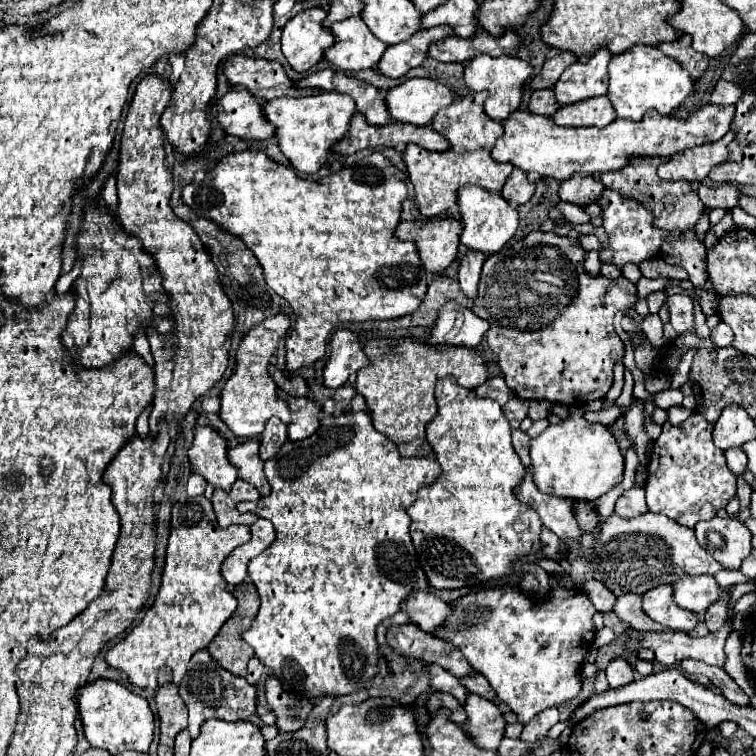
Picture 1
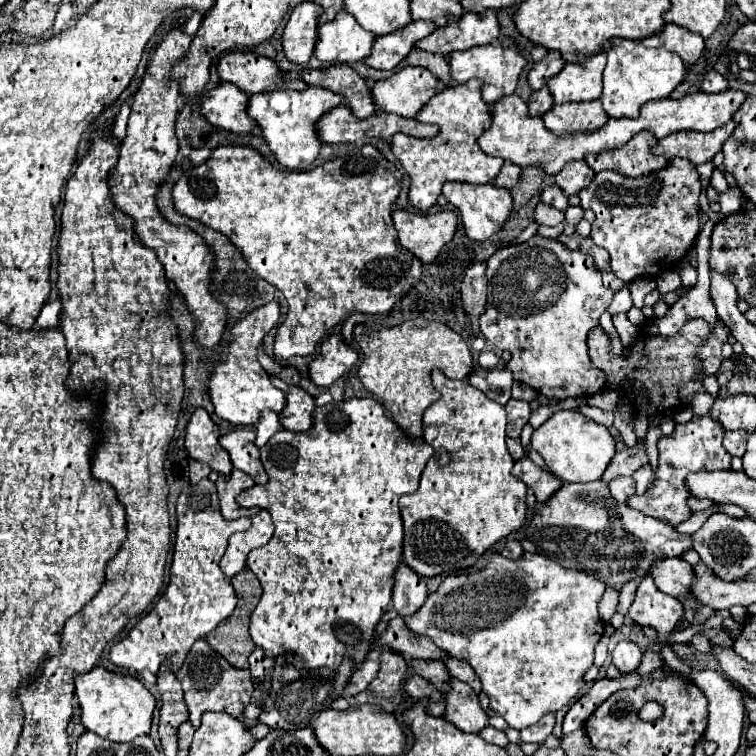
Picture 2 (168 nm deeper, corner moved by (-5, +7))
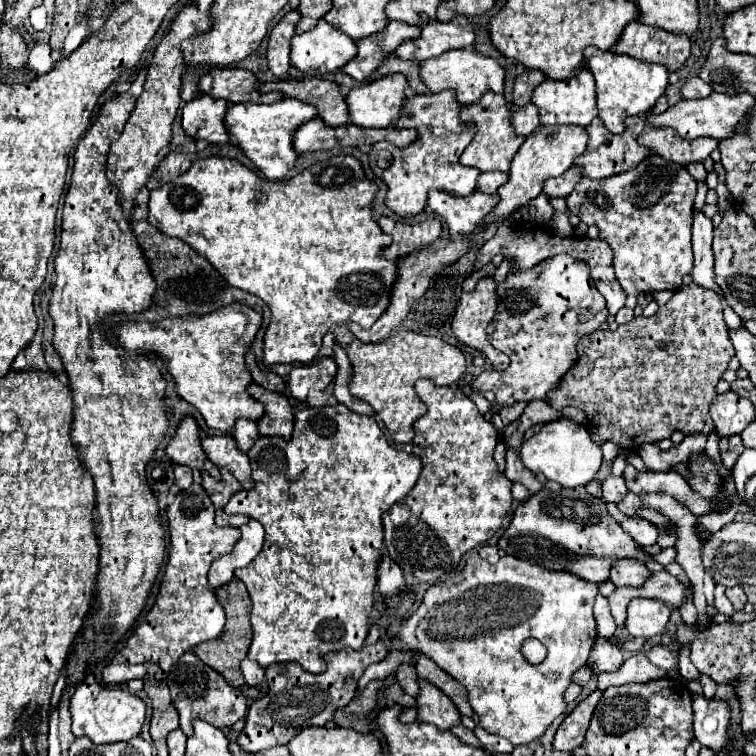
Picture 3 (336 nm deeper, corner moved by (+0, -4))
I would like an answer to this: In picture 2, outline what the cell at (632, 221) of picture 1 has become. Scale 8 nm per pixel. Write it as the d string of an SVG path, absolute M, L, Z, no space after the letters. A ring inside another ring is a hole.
M671 159L663 171L639 179L601 171L579 197L581 207L591 209L597 217L591 239L609 251L611 271L629 283L641 275L659 275L661 271L675 269L687 255L699 233L699 193L701 185L695 165L683 159Z

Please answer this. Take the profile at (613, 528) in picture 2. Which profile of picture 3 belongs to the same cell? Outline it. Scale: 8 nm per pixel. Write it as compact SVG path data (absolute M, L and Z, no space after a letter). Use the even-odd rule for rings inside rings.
M542 488L522 502L512 516L510 526L498 540L498 548L506 554L538 564L548 570L564 570L600 584L608 580L610 566L616 558L648 560L648 554L610 518L606 504L590 496L584 488L552 492Z

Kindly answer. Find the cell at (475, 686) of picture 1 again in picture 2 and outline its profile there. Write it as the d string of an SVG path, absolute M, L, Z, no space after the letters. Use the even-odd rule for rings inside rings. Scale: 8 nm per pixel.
M449 659L449 661L445 661L445 665L455 679L469 683L475 689L475 693L481 693L481 681L479 681L479 677L475 677L475 671L471 669L471 665L467 665L465 661L459 661L459 659Z

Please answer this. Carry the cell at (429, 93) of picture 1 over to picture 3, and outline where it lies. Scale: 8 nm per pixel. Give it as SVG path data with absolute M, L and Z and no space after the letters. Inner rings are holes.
M388 74L352 88L346 94L350 122L362 128L388 128L402 112L406 88L408 82L402 74Z

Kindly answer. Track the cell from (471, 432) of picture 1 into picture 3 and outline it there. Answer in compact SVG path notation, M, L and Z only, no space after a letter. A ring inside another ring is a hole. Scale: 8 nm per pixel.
M418 380L414 388L418 398L428 408L426 414L414 422L416 438L412 442L414 454L422 460L424 472L420 474L414 490L410 490L410 494L404 498L404 506L400 500L398 504L394 504L394 508L390 508L390 512L386 512L386 516L382 516L384 546L392 556L392 560L406 574L414 574L422 582L436 582L440 576L458 566L466 550L484 544L502 526L502 520L512 504L512 494L510 494L512 484L506 476L498 472L492 458L494 448L498 444L496 426L484 420L484 416L480 416L476 404L460 388L450 388L450 386L438 388L432 384L432 380Z

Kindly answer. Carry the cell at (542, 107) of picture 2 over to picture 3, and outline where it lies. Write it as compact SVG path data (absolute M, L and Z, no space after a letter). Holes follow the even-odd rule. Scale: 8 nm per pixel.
M526 104L512 114L512 126L520 136L530 136L540 126L538 108L534 104Z

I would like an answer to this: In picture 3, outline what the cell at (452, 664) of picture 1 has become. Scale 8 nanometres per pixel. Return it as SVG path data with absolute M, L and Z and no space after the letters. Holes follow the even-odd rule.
M376 642L372 646L362 646L360 650L344 648L342 652L330 652L324 656L326 670L322 674L310 674L300 668L300 664L284 662L274 664L266 668L266 680L268 680L268 694L254 700L246 726L238 736L238 746L248 752L260 752L278 744L288 744L290 738L294 738L302 728L310 726L324 726L328 720L332 720L334 712L342 706L346 706L356 696L356 684L364 670L386 658L386 646L384 642ZM320 688L324 694L320 694Z

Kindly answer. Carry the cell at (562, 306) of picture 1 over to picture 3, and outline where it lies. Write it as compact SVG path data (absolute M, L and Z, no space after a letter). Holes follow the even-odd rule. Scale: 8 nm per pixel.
M554 256L536 264L530 270L508 274L506 280L496 288L498 310L494 316L494 324L488 328L488 340L496 350L504 352L510 358L510 366L504 372L482 372L474 382L474 392L490 390L496 396L500 406L512 406L516 402L530 402L534 398L546 400L546 394L558 386L560 378L572 368L576 354L576 344L584 334L590 334L606 322L608 310L604 298L598 294L594 280L590 278L590 268L584 262L574 260L572 256Z

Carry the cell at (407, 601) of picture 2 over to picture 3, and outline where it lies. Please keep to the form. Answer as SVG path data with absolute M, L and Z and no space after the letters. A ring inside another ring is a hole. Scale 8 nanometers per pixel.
M382 554L382 560L378 560L378 590L382 596L394 596L404 588L402 570L390 556Z

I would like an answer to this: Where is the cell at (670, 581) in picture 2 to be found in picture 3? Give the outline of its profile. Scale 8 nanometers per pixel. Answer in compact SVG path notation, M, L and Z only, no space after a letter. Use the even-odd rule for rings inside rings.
M618 560L610 568L610 582L614 586L642 586L650 578L650 572L640 560Z

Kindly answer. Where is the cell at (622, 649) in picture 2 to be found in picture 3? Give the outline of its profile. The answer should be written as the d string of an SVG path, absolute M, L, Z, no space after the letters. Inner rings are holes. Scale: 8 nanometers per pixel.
M596 638L594 648L586 660L586 666L592 670L592 674L602 672L614 672L624 662L622 652L618 646L614 646L608 638Z

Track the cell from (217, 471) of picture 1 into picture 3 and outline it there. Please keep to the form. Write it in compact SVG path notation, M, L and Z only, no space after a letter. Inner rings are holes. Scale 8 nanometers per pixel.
M186 416L180 424L176 434L172 436L170 444L166 446L166 454L174 464L184 464L190 468L206 470L210 476L218 478L220 470L214 466L200 446L200 430L192 416Z

